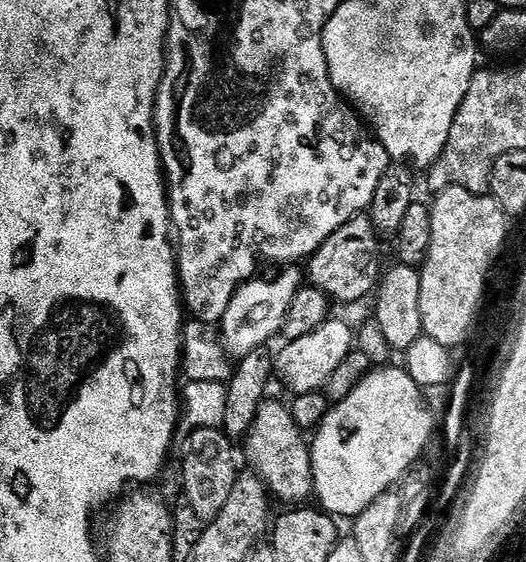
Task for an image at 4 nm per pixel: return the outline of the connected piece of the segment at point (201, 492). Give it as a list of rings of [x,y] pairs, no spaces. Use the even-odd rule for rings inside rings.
[[[198,429],[189,433],[188,450],[182,466],[184,499],[205,523],[211,522],[223,511],[232,494],[232,487],[240,473],[236,468],[234,442],[221,429]]]

